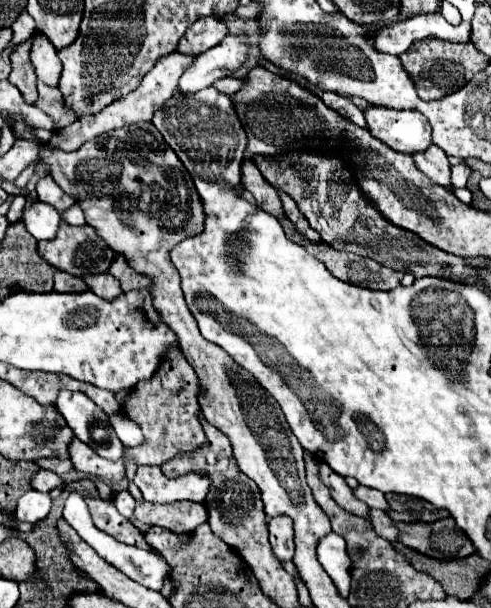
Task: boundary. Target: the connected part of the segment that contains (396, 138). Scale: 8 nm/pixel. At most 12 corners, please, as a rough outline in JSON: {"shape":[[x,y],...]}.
{"shape":[[367,105],[369,133],[395,151],[431,145],[431,125],[417,111]]}

